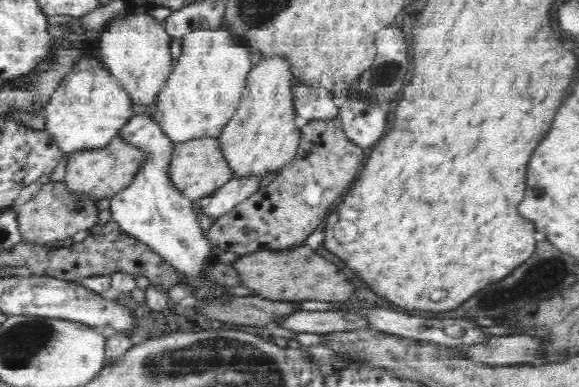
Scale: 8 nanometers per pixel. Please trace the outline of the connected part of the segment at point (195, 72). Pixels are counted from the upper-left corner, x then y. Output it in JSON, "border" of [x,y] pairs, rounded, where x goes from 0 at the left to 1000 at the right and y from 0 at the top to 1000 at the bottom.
{"border":[[[342,59],[314,96],[314,140],[299,168],[285,217],[271,243],[271,287],[266,313],[276,323],[283,346],[302,372],[352,349],[378,349],[390,320],[408,295],[418,253],[421,217],[435,165],[434,124],[421,114],[415,90],[408,88],[390,59],[378,67],[358,67]]]}

